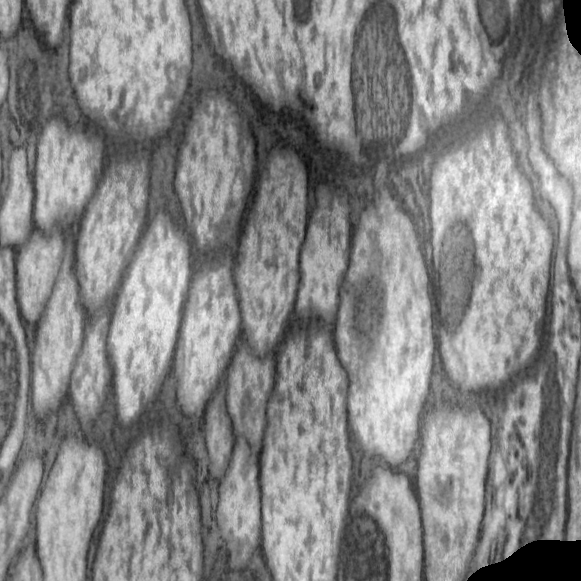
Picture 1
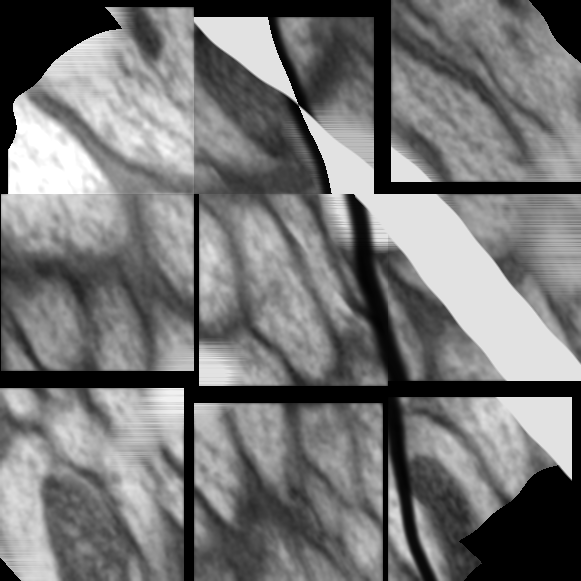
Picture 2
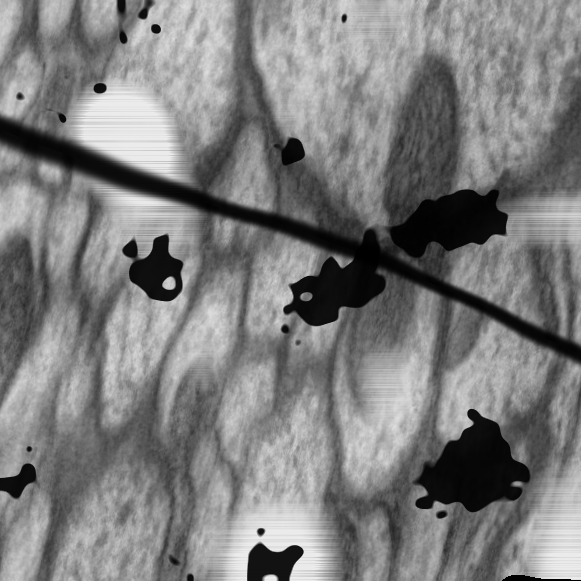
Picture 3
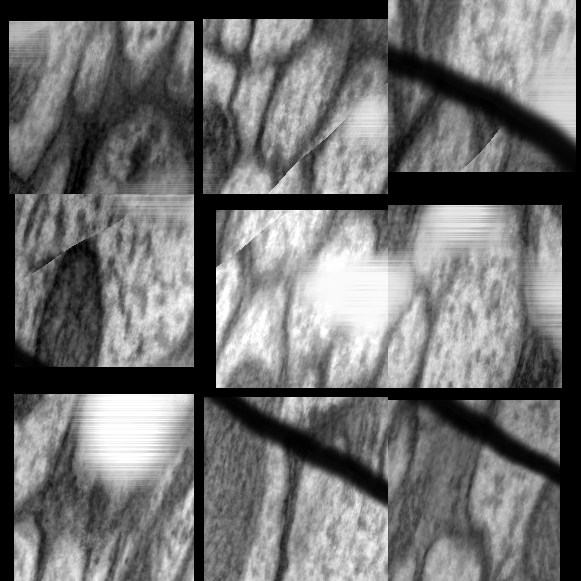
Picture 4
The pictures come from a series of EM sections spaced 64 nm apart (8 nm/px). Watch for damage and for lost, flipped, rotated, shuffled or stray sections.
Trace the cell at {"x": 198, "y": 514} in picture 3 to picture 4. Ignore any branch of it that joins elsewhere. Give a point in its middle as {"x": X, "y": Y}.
{"x": 401, "y": 362}

